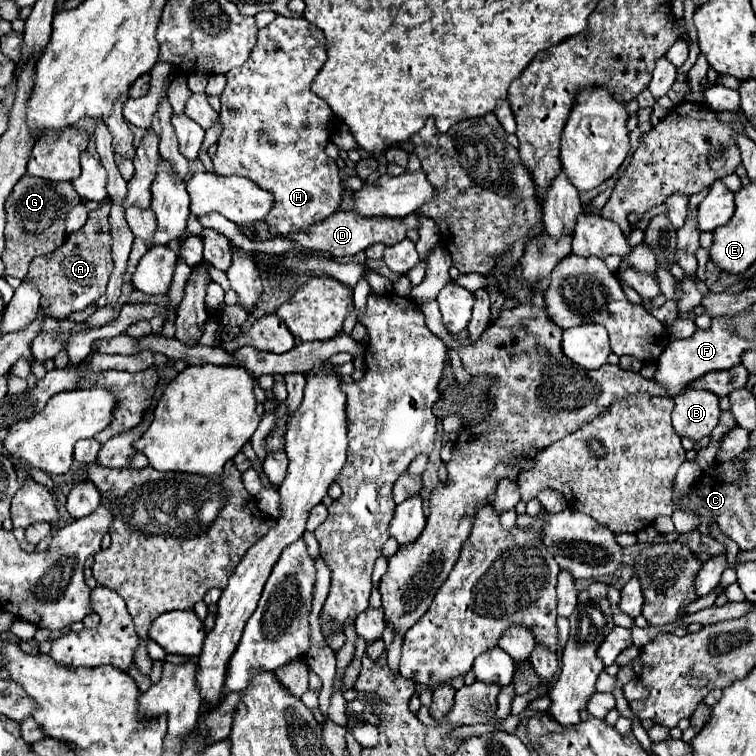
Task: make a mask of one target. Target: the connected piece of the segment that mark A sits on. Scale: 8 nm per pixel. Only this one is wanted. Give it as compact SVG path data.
M102 202L100 208L88 212L88 220L82 226L82 230L68 236L66 242L52 254L32 260L28 280L32 280L38 286L42 294L40 306L48 316L64 320L68 314L84 310L86 306L94 304L106 292L106 284L114 268L114 260L110 254L112 252L112 236L108 224L110 208L112 208L110 202Z

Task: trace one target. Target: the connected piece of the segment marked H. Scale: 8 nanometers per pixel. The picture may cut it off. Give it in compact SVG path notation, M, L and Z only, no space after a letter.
M280 14L272 24L258 30L258 40L250 52L250 58L240 68L232 68L232 72L226 74L228 84L220 96L220 122L224 130L218 138L218 150L212 156L214 172L218 176L250 178L262 190L272 192L272 210L264 218L272 236L308 230L316 222L334 214L342 202L338 166L324 152L332 136L330 132L334 130L334 112L310 90L314 76L326 62L324 46L326 38L320 28L310 24L306 18L286 18Z

